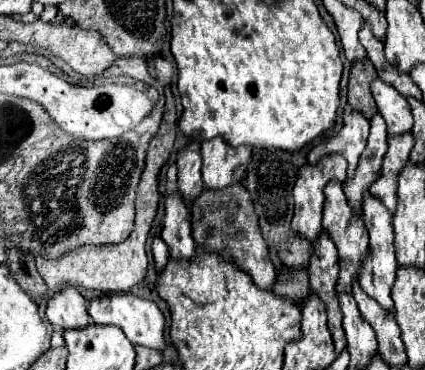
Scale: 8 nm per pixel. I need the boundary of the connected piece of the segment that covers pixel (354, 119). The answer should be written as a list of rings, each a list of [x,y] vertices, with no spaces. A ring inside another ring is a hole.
[[[345,112],[341,132],[337,136],[323,140],[319,146],[315,146],[309,152],[307,162],[317,164],[323,156],[343,154],[343,158],[349,164],[347,180],[351,180],[351,176],[355,176],[359,156],[363,154],[363,148],[367,146],[367,136],[369,136],[369,122],[359,112]]]

